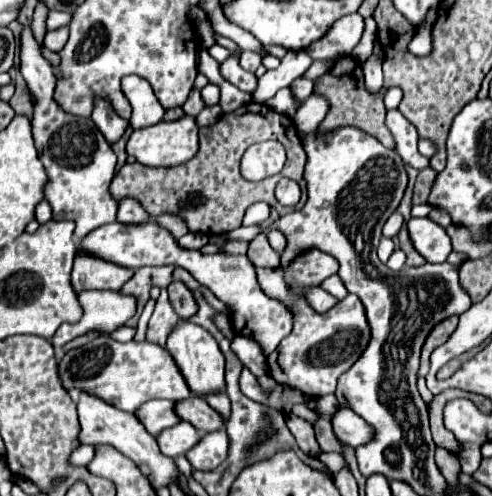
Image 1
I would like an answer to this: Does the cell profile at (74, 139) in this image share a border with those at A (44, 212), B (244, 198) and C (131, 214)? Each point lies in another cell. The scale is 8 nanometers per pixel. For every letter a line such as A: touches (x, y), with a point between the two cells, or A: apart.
A: touches (50, 206)
B: touches (109, 188)
C: touches (117, 209)

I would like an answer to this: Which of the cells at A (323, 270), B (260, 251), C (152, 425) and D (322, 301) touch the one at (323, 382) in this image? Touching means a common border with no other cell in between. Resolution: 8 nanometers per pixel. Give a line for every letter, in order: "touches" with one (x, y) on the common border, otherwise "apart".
A: touches (290, 285)
B: touches (268, 267)
C: apart
D: touches (316, 310)

